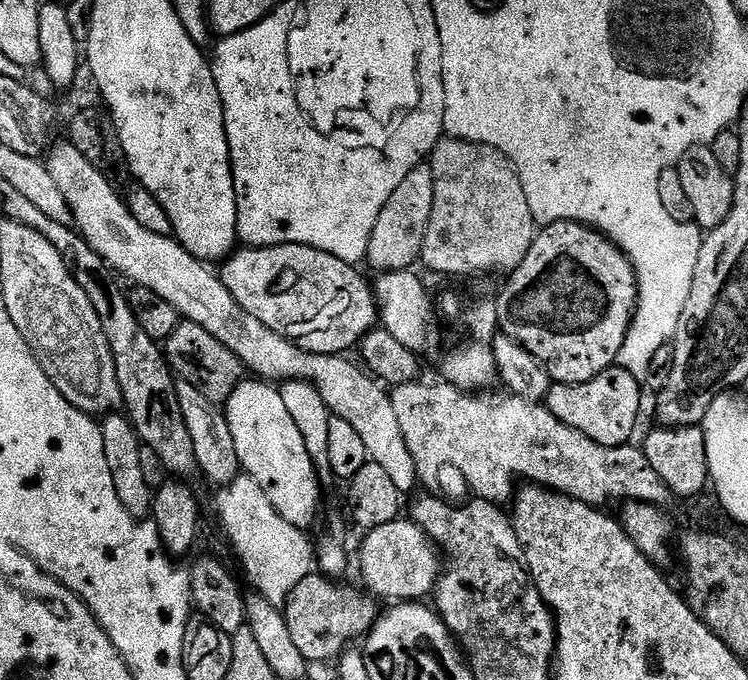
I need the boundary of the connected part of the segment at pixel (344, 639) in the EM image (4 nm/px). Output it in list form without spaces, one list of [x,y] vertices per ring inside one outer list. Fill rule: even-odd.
[[[309,574],[294,586],[288,599],[282,605],[284,621],[294,638],[294,646],[305,660],[332,660],[344,655],[352,644],[367,636],[376,625],[378,611],[377,601],[371,595],[359,596],[352,588],[343,588],[340,582],[323,574]],[[348,644],[348,645],[347,645]]]

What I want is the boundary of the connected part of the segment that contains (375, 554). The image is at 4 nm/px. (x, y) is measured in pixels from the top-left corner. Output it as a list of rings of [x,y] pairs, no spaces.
[[[397,518],[394,522],[386,522],[386,526],[378,526],[367,533],[364,545],[360,548],[360,572],[364,575],[364,584],[373,597],[388,602],[420,602],[424,595],[431,593],[436,580],[442,571],[437,549],[426,533],[410,518]]]

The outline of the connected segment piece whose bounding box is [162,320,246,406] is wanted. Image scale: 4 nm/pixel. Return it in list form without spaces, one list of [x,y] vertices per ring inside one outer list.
[[[184,320],[168,336],[162,351],[168,361],[168,367],[183,383],[194,386],[212,404],[223,405],[234,394],[234,390],[245,379],[244,363],[214,338],[210,330],[202,330],[194,322]]]

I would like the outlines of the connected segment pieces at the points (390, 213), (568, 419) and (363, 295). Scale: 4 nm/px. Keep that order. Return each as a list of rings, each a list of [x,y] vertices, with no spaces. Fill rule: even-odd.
[[[431,163],[414,166],[406,178],[402,178],[398,190],[390,194],[390,202],[382,206],[374,234],[370,234],[367,267],[377,268],[377,273],[406,272],[412,263],[420,260],[422,242],[426,238],[426,226],[430,226],[430,214],[434,210],[434,174]]]
[[[613,366],[590,382],[581,384],[553,383],[546,397],[546,407],[566,426],[586,434],[594,442],[621,448],[633,438],[632,431],[640,420],[640,384],[627,368]]]
[[[279,244],[278,246],[270,246],[269,248],[250,248],[241,247],[239,250],[233,251],[232,255],[223,261],[222,269],[218,272],[220,283],[224,285],[224,289],[234,298],[234,302],[248,316],[252,316],[258,322],[262,322],[262,326],[266,326],[271,332],[277,332],[286,340],[293,342],[308,342],[304,340],[320,339],[319,347],[328,356],[339,356],[347,353],[347,348],[355,349],[359,345],[361,338],[370,331],[373,331],[378,324],[378,305],[373,289],[359,276],[357,269],[353,265],[342,262],[338,258],[334,258],[330,254],[326,254],[322,250],[314,250],[310,246],[302,246],[301,244]]]

